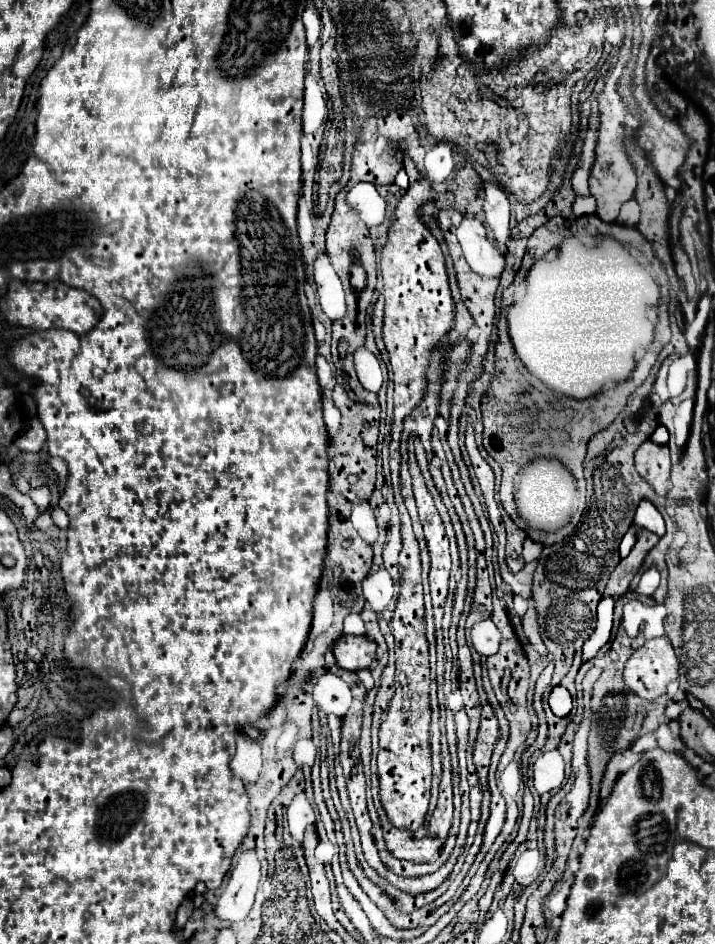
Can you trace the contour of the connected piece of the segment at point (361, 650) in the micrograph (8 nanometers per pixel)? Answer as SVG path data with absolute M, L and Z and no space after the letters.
M342 635L334 643L332 653L342 669L358 671L370 667L376 659L376 643L364 635Z

